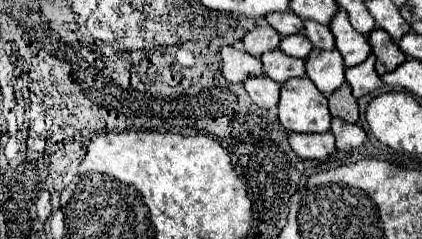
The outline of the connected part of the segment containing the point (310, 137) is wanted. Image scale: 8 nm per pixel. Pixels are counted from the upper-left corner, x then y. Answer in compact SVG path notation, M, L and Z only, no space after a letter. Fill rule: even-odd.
M289 133L291 149L303 159L325 159L335 151L335 137L327 133Z

